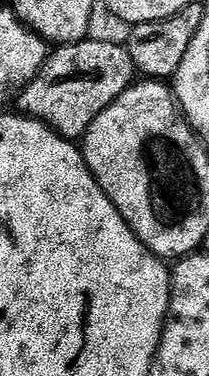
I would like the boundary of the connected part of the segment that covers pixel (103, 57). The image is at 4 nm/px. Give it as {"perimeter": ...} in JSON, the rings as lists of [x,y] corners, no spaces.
{"perimeter":[[[86,39],[75,45],[63,45],[52,50],[47,64],[37,78],[26,85],[16,98],[22,114],[41,121],[66,141],[76,142],[95,119],[135,81],[133,60],[124,44]]]}

